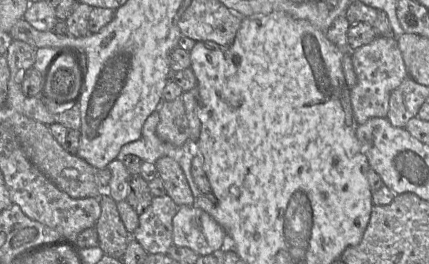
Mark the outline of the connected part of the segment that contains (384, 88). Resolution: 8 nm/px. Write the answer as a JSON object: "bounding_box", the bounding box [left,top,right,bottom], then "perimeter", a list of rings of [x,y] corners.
{"bounding_box":[350,36,409,124],"perimeter":[[[377,36],[369,44],[351,51],[357,82],[350,89],[350,100],[353,114],[358,124],[363,124],[374,117],[386,118],[392,91],[409,76],[397,38]]]}

